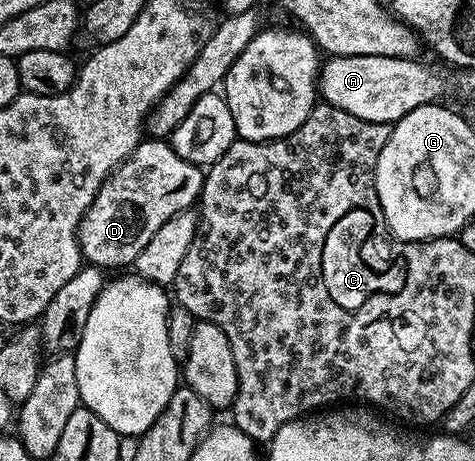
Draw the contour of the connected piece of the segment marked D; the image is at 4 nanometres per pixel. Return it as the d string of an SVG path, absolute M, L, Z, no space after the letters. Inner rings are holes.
M162 138L143 139L132 150L132 154L115 172L107 176L100 186L92 206L84 214L78 227L78 245L82 259L87 265L103 270L133 265L134 260L152 242L152 234L176 214L193 209L202 195L204 172L199 165L188 162L176 154L174 147Z

